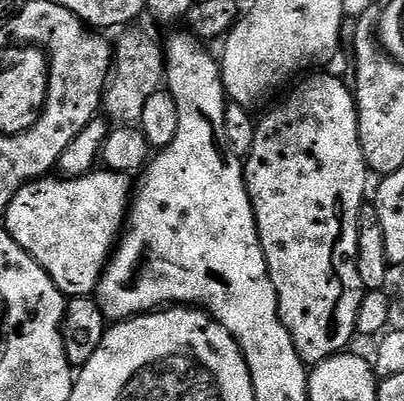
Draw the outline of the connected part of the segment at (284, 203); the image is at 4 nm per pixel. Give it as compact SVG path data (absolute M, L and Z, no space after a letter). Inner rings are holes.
M320 71L317 77L305 76L300 86L281 103L277 109L272 109L263 118L256 122L256 134L254 135L254 147L250 147L250 155L243 158L244 182L248 185L250 203L254 211L254 219L258 227L258 239L264 252L264 258L268 264L268 274L274 283L274 291L280 308L280 318L290 331L290 339L294 339L294 347L298 355L303 359L305 365L315 367L320 362L335 357L337 353L343 353L349 348L352 337L357 336L356 319L358 307L365 295L365 287L362 279L358 279L358 267L356 256L358 255L358 231L360 230L360 219L365 212L364 192L368 189L368 177L370 170L366 159L362 155L362 143L358 135L358 111L356 110L356 99L353 90L340 77L331 77L330 74Z

